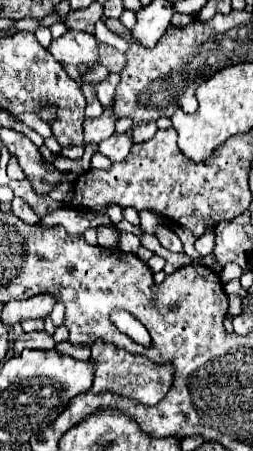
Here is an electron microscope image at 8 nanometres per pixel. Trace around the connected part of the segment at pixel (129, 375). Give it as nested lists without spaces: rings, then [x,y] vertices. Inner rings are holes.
[[[102,341],[92,345],[90,361],[94,367],[94,385],[90,389],[92,393],[104,393],[104,391],[120,393],[122,397],[134,399],[142,405],[156,405],[168,393],[174,377],[174,369],[170,365],[156,365],[146,357],[128,355],[126,351]]]

